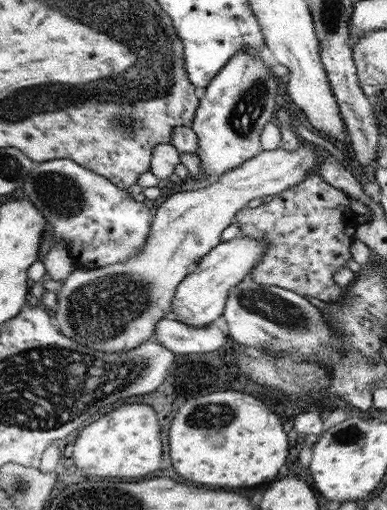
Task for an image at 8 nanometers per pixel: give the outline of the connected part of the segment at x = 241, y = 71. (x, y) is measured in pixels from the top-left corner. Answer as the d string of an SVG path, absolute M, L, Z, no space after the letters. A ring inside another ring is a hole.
M247 50L235 55L202 95L191 123L199 139L197 155L202 161L202 177L194 177L196 181L211 179L212 176L217 179L229 170L243 166L262 151L259 133L273 117L277 105L275 99L283 78L276 76L261 57L253 57Z

